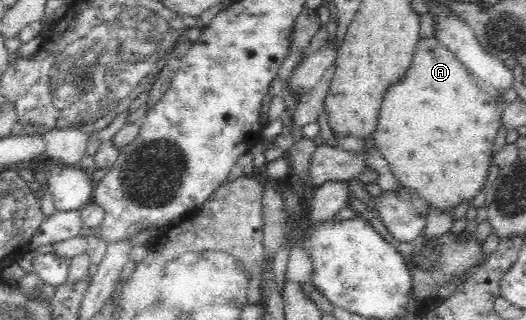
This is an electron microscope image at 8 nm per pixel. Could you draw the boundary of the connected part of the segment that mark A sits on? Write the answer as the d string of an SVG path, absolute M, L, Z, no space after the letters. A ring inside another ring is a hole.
M420 38L412 63L403 78L391 85L380 102L377 124L372 138L377 151L387 160L400 185L415 191L432 209L455 209L462 202L471 202L485 186L493 141L499 127L501 106L494 93L475 83L466 66L442 46L437 38Z

